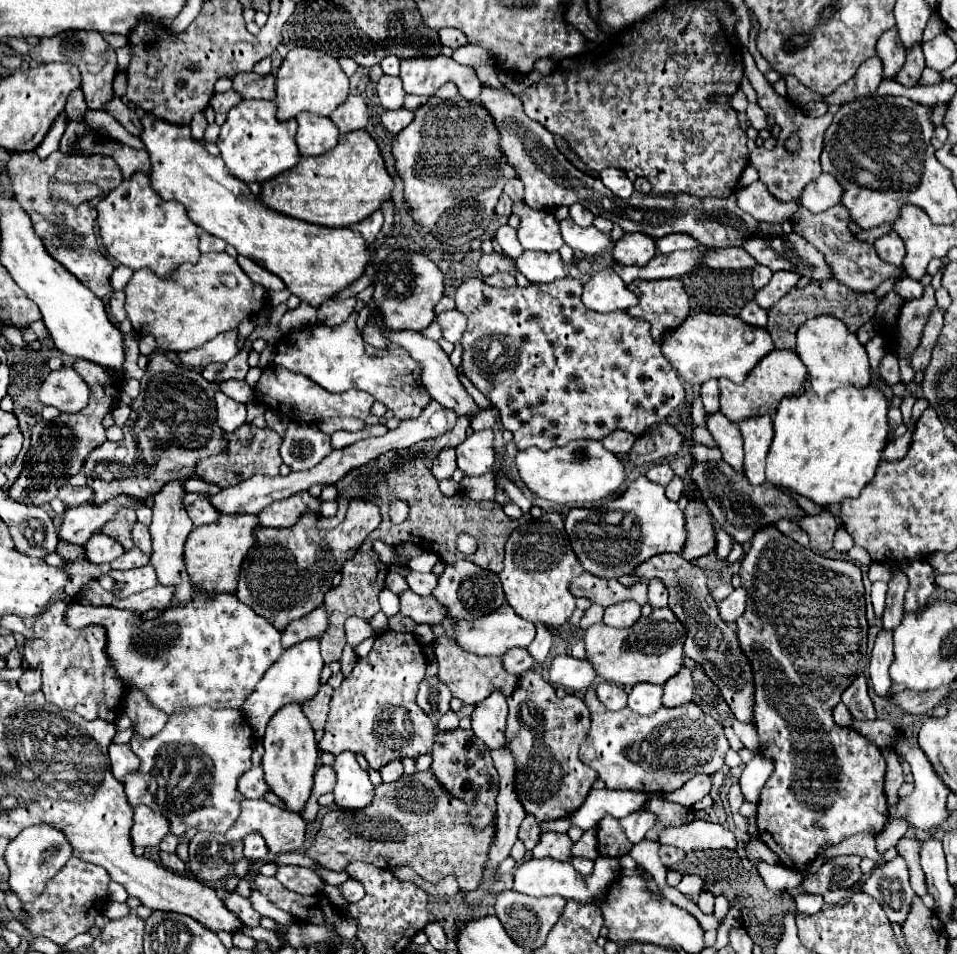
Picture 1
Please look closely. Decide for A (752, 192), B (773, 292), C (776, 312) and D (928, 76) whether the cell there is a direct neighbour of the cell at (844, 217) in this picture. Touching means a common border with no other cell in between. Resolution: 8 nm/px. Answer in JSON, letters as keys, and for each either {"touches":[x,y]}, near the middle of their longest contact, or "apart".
{"A":{"touches":[794,213]},"B":"apart","C":{"touches":[851,288]},"D":"apart"}

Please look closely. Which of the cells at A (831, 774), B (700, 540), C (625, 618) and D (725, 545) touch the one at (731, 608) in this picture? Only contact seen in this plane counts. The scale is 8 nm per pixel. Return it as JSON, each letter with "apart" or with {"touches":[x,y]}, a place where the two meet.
{"A":{"touches":[745,604]},"B":"apart","C":"apart","D":"apart"}

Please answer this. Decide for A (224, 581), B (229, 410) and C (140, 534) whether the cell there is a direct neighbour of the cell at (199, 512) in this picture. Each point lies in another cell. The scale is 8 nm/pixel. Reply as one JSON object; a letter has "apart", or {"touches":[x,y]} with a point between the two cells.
{"A":{"touches":[209,523]},"B":"apart","C":"apart"}

